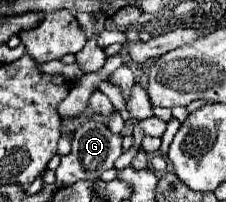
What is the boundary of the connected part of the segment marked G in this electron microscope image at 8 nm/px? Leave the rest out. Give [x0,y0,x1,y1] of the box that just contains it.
[56,122,122,186]

